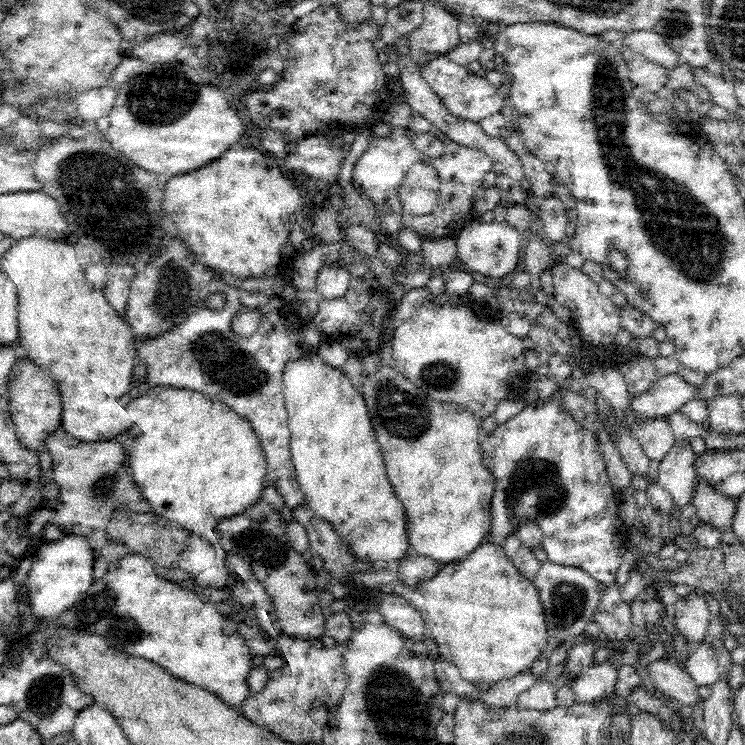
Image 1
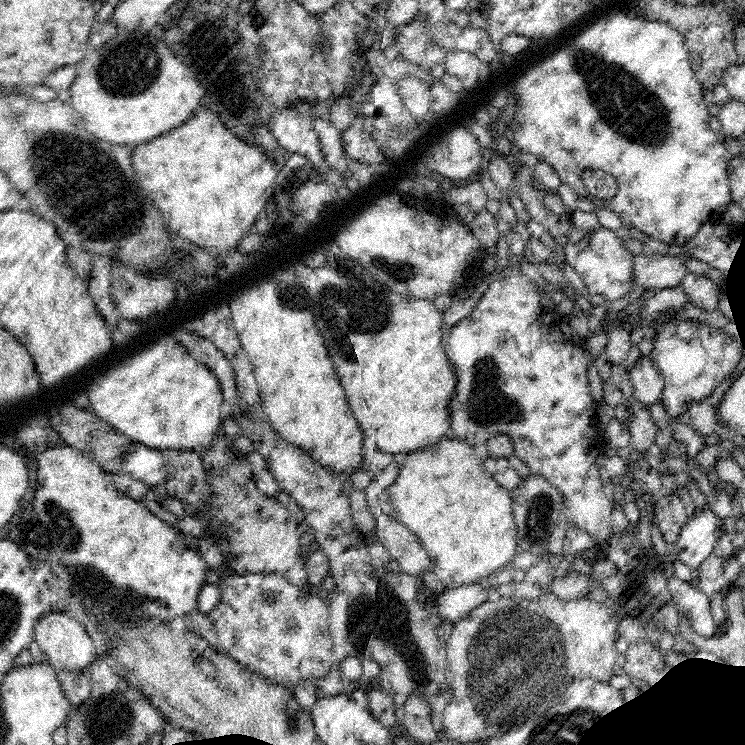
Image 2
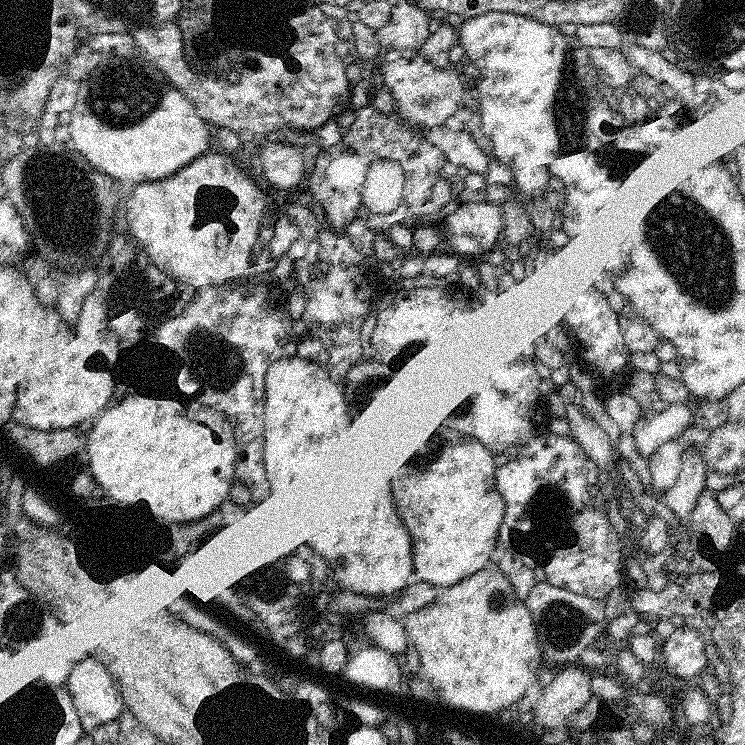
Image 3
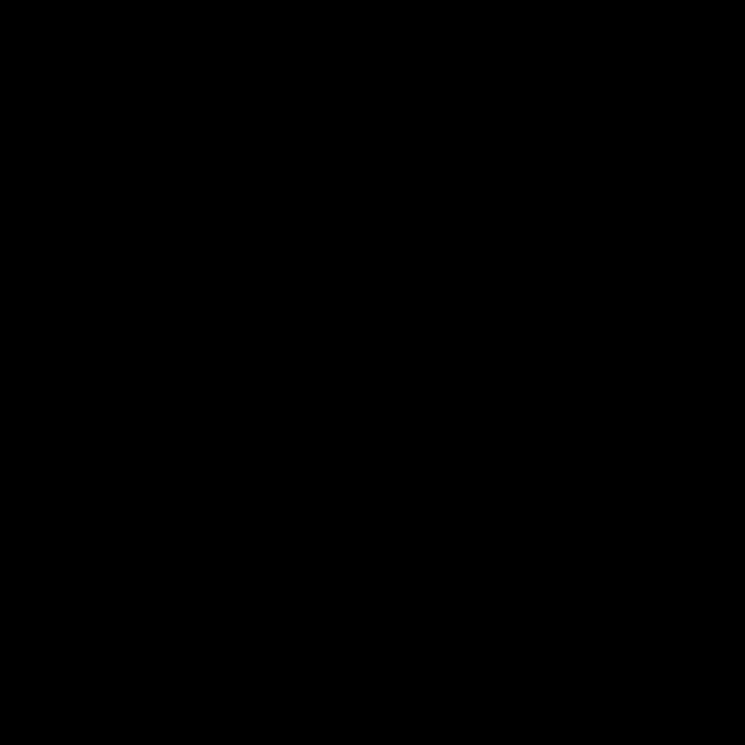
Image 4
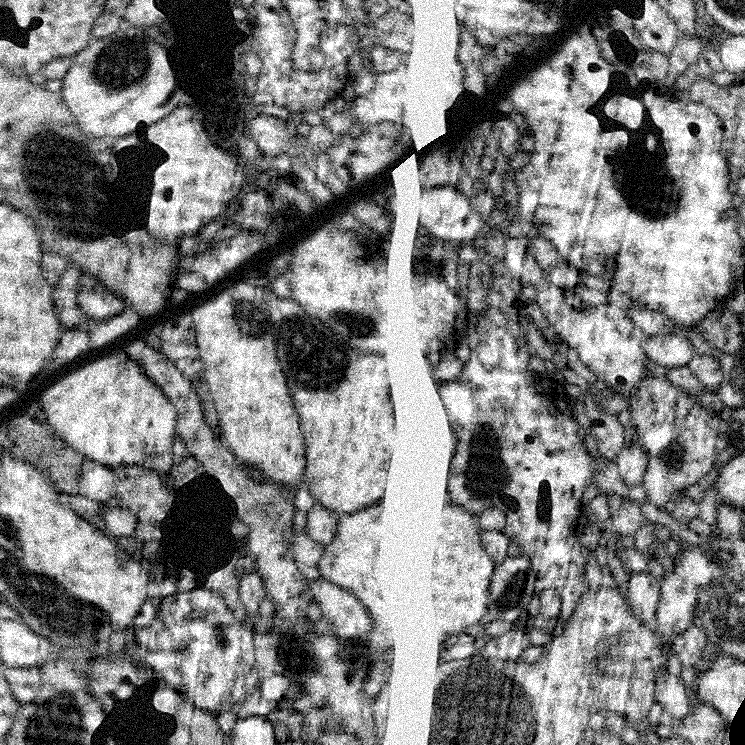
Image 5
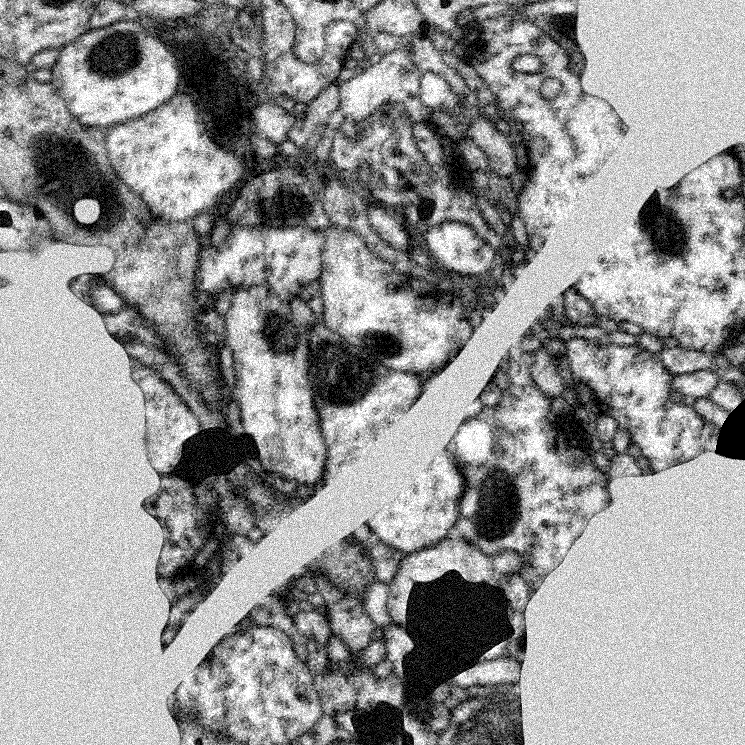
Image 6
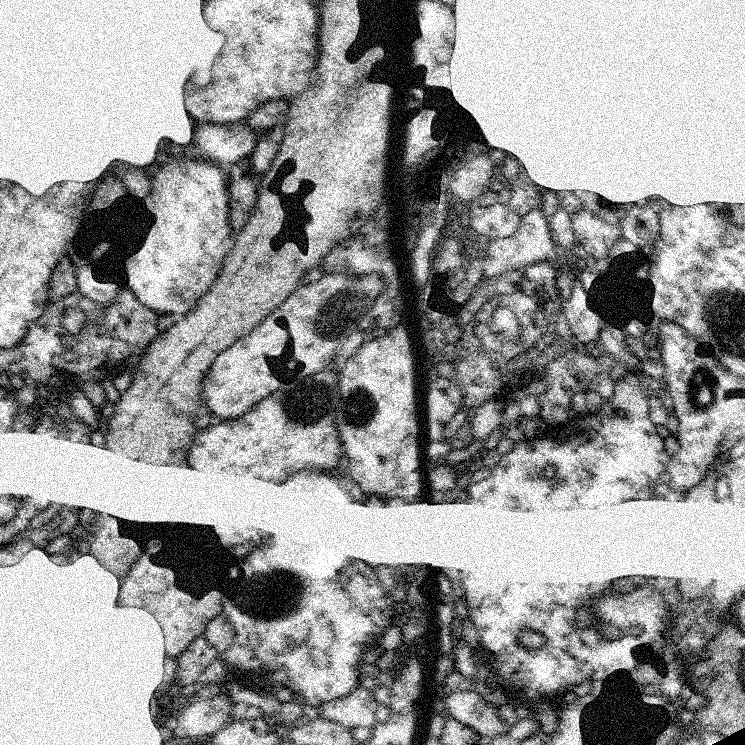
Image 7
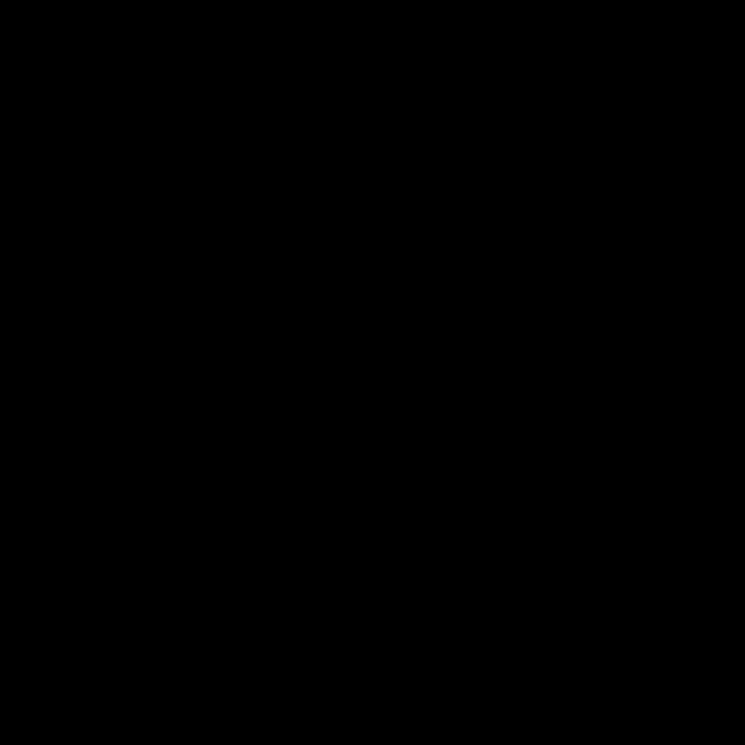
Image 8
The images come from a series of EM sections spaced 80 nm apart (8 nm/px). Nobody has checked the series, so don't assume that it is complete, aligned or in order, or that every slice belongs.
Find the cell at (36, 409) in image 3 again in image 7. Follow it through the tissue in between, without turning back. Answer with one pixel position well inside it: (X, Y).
(255, 45)

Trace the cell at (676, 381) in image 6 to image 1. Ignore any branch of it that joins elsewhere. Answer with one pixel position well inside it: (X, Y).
(670, 393)

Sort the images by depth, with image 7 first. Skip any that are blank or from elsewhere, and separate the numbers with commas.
7, 6, 5, 2, 1, 3

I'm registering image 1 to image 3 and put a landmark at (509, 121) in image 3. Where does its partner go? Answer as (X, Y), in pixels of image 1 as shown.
(545, 126)

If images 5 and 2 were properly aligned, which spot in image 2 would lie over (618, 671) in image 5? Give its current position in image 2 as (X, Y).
(648, 595)

